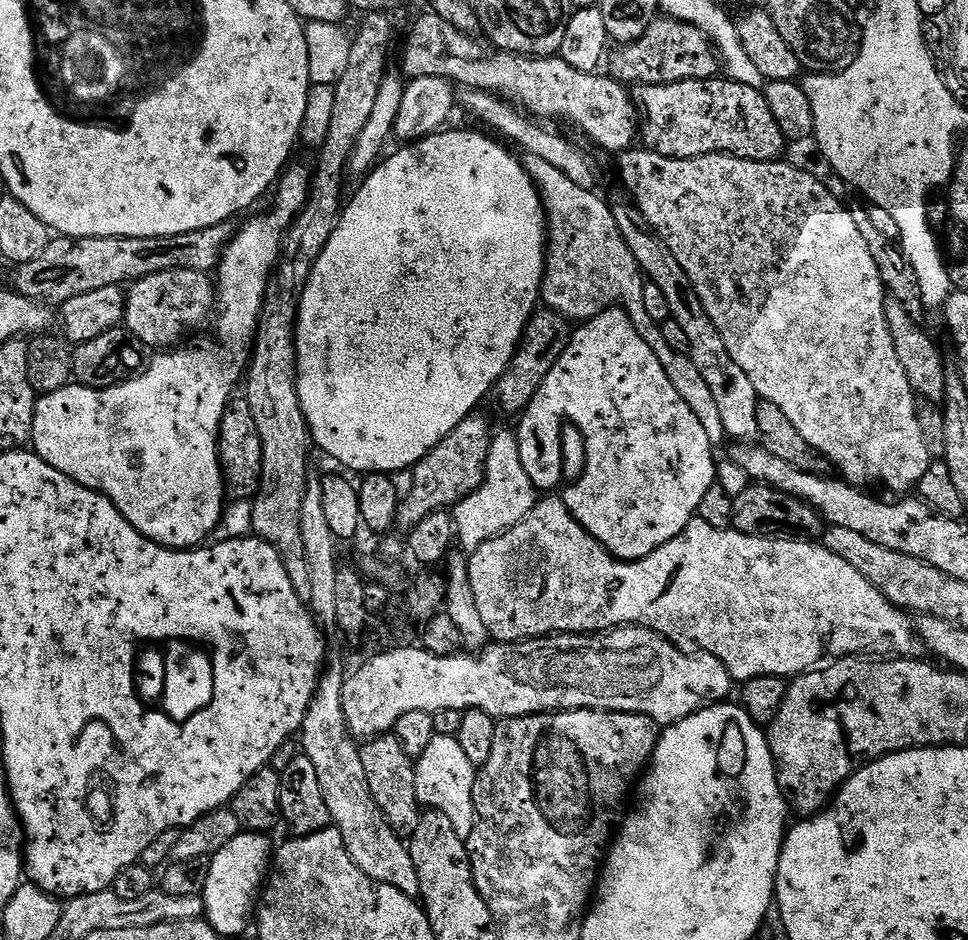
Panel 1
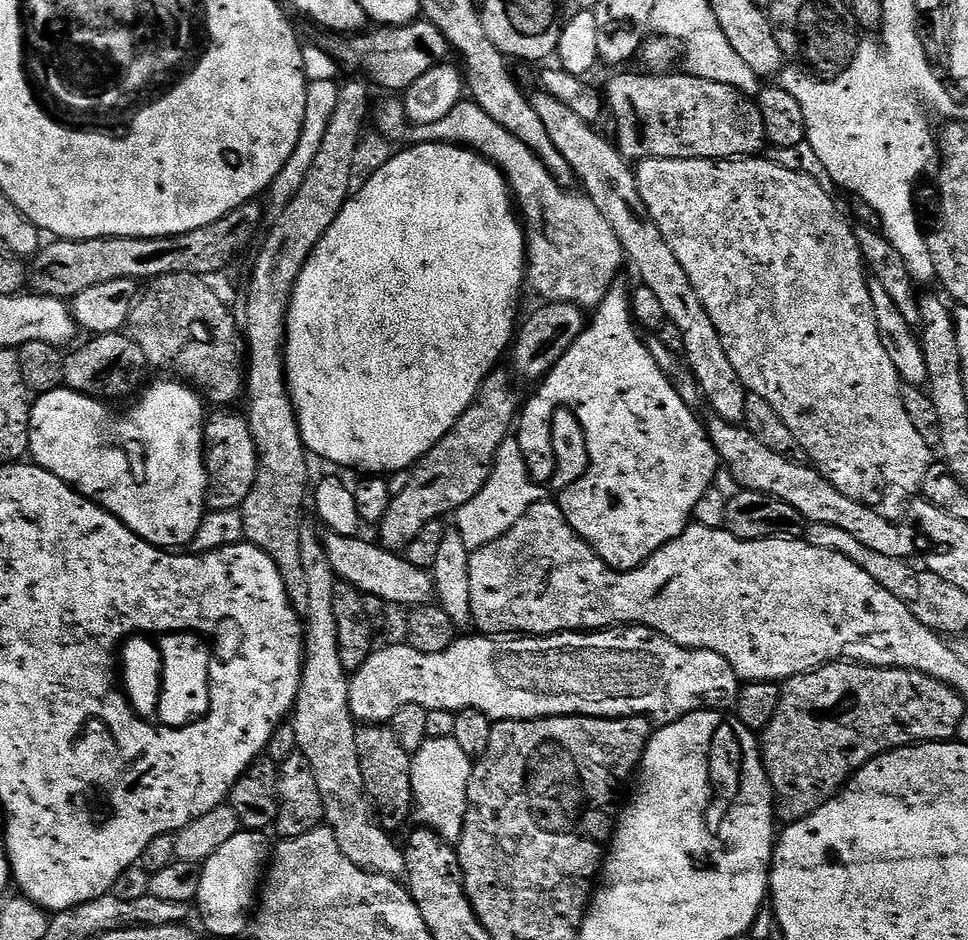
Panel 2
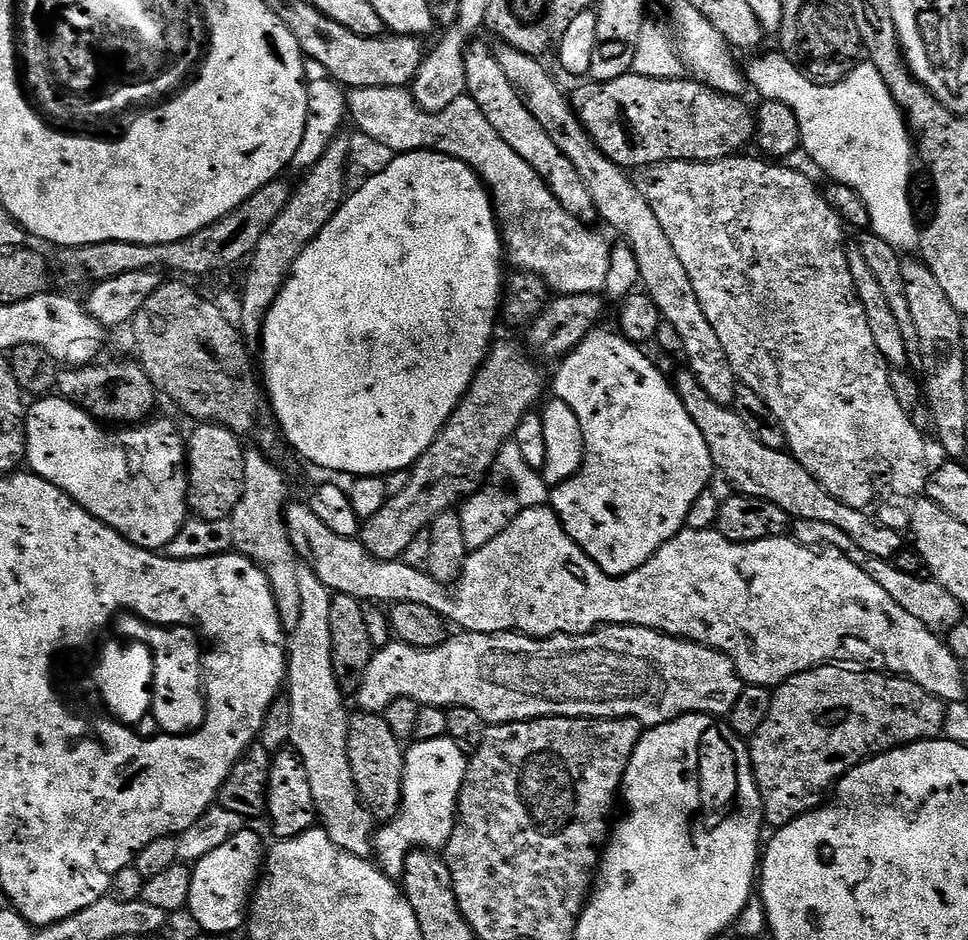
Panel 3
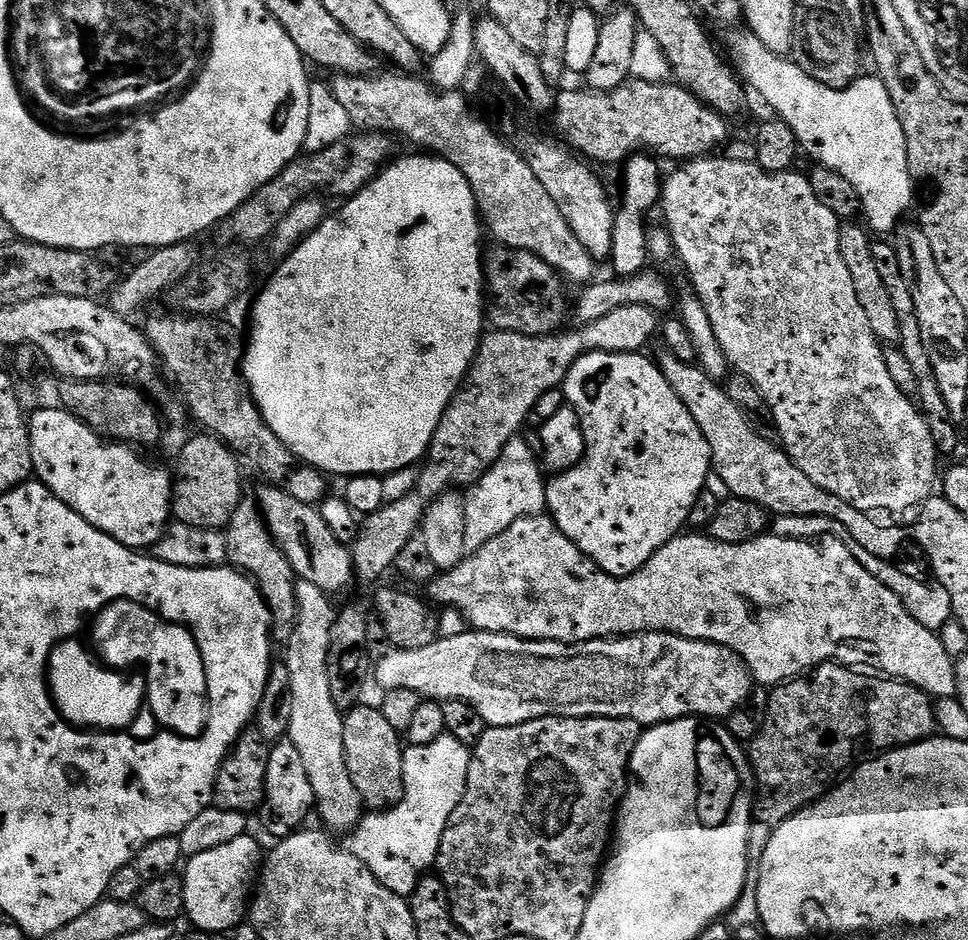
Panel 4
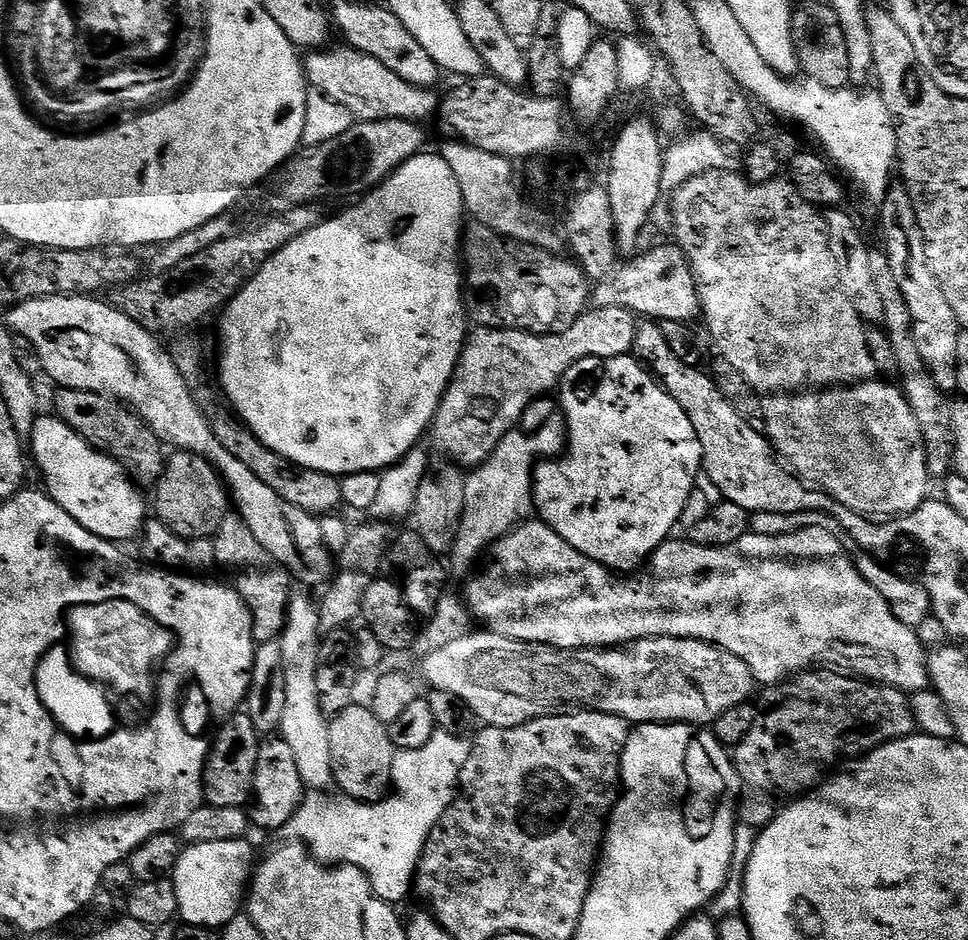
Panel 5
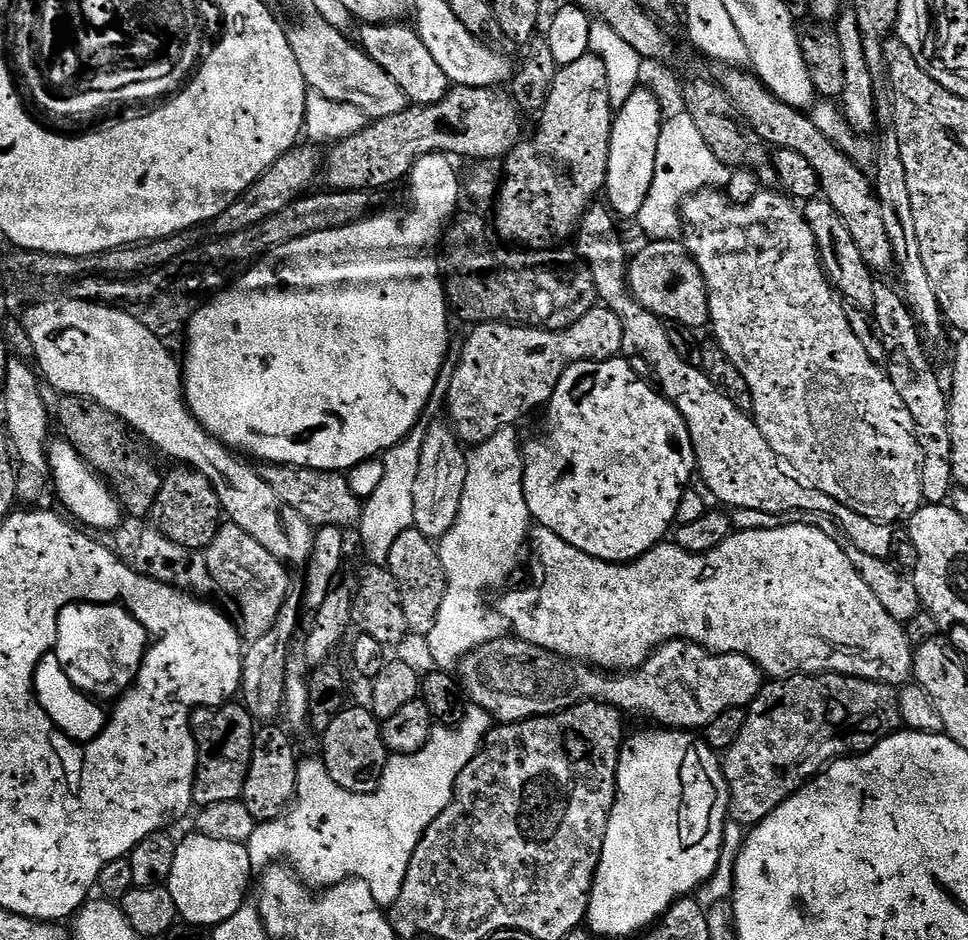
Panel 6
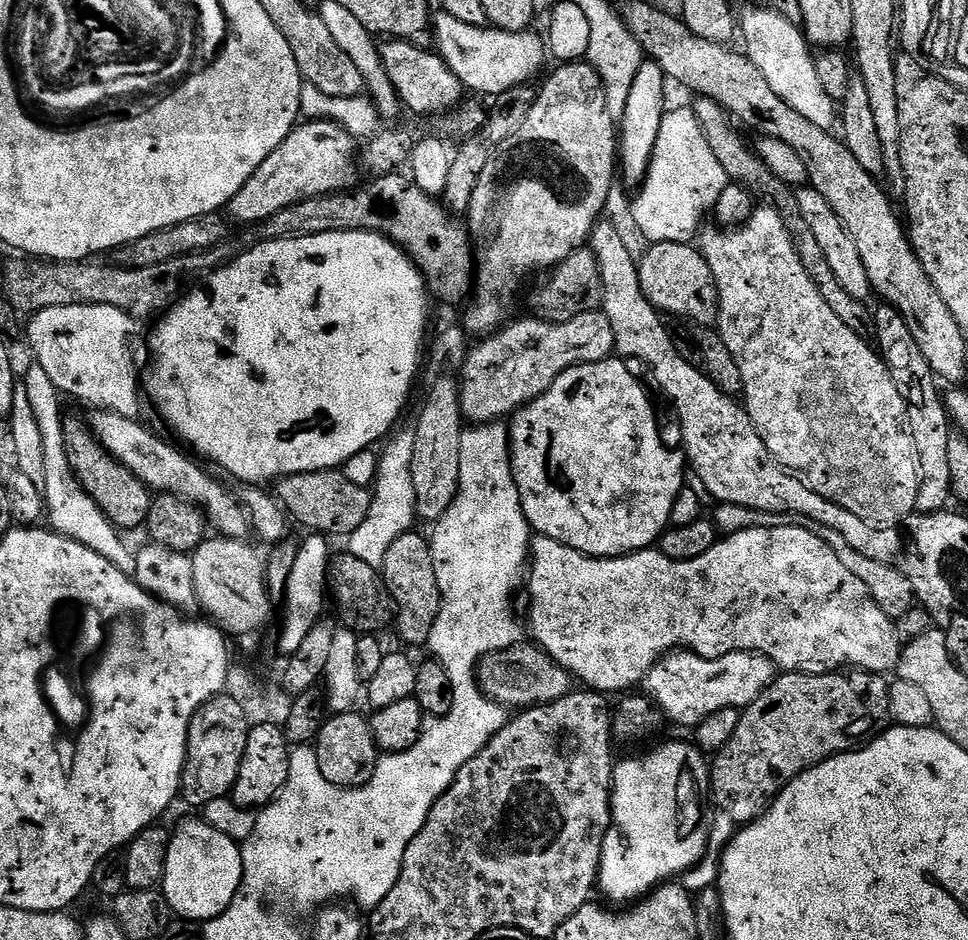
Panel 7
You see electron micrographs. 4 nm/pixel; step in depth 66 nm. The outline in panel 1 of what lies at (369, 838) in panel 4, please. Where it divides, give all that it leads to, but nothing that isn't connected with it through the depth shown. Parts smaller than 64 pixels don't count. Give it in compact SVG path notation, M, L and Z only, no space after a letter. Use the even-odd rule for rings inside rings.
M436 735L434 742L430 742L426 754L422 754L420 759L415 761L415 766L416 789L421 805L425 809L441 812L446 818L450 818L454 834L458 834L458 838L466 842L474 830L476 821L474 786L478 770L470 762L470 758L466 758L462 746L458 746L456 737Z

